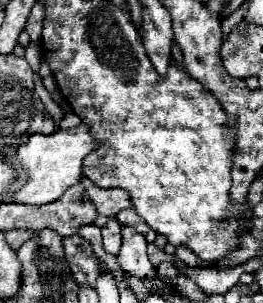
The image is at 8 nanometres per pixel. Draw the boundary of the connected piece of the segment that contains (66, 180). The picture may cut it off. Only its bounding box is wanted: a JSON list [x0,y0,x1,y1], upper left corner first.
[16,124,100,204]

